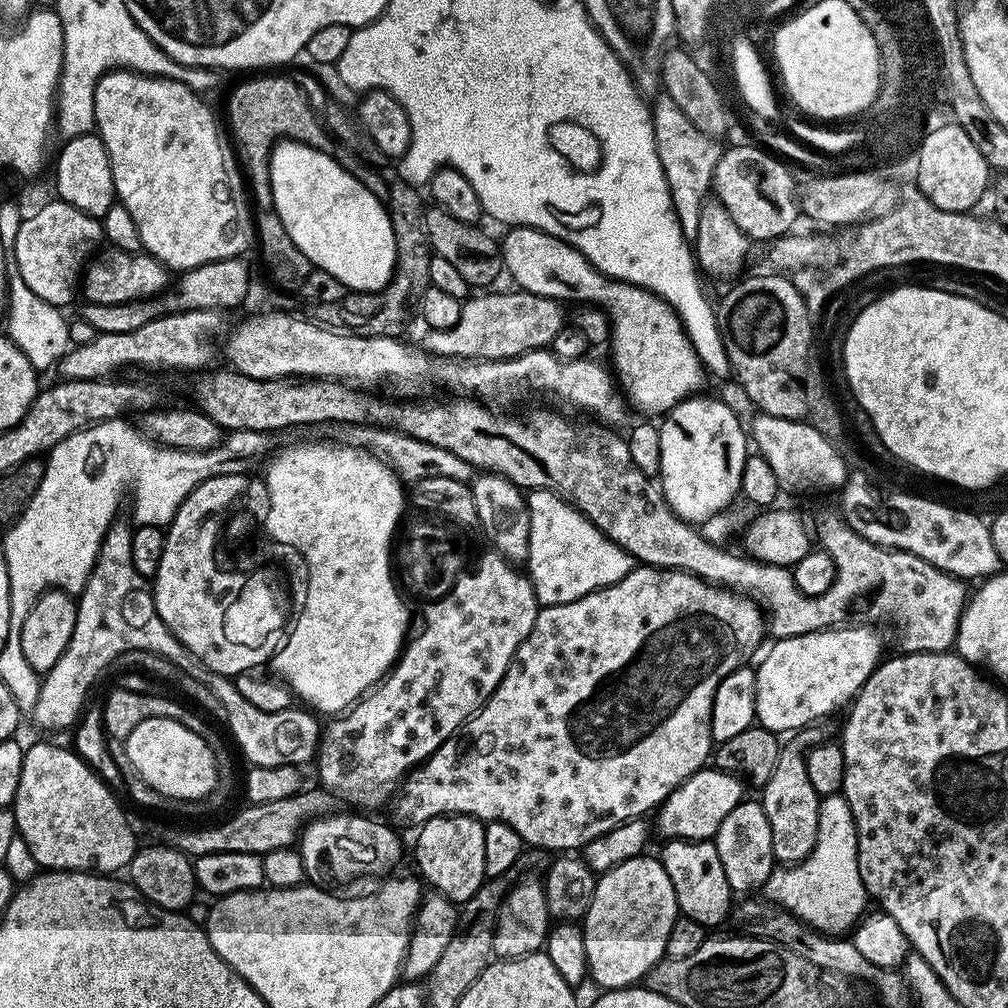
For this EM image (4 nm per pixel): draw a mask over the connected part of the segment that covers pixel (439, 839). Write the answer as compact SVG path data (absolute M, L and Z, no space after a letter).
M435 816L425 824L419 825L416 836L416 864L420 867L419 875L425 881L429 880L431 887L441 892L446 898L450 898L453 904L459 906L469 900L475 892L484 884L486 879L486 858L482 854L485 821L475 820L472 816Z

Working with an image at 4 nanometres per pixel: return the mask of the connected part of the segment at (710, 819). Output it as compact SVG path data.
M705 766L696 772L690 778L686 778L679 786L672 791L667 798L655 809L656 824L654 820L654 832L664 836L665 841L669 840L712 840L715 837L719 827L722 826L722 820L726 818L730 810L734 810L741 801L745 799L744 788L746 784L741 777L730 773L722 772L715 766Z

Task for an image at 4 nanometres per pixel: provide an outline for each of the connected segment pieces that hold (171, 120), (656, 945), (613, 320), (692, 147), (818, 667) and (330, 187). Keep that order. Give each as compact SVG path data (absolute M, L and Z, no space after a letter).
M127 70L105 72L96 83L94 90L94 114L96 115L94 128L101 142L106 146L106 154L110 158L119 203L123 204L126 210L130 210L130 218L134 218L138 226L143 251L154 259L161 260L165 268L175 270L177 273L187 272L190 268L197 268L215 260L234 260L243 257L248 243L251 240L253 243L254 240L254 216L250 211L249 197L246 195L246 181L241 173L240 165L236 163L236 153L226 139L221 125L220 128L216 125L215 114L200 100L203 99L191 88L182 86L178 82L164 80L161 76L143 76L140 72Z
M641 854L614 866L596 881L594 898L583 918L582 927L586 938L586 962L588 976L597 984L597 989L631 988L643 981L645 974L659 960L665 959L666 938L670 938L670 926L678 915L674 886L670 874L661 866L655 855Z
M512 226L502 236L500 255L504 257L507 275L516 279L515 287L525 292L533 292L539 296L553 296L558 301L581 300L581 305L595 306L603 311L610 325L610 349L612 348L611 371L618 381L618 388L626 397L627 403L632 404L640 412L660 412L666 414L675 404L681 404L688 397L697 395L706 379L703 364L690 342L684 329L684 323L676 316L667 302L637 284L624 284L621 280L613 280L598 271L580 251L557 236L546 234L537 228L522 228Z
M659 93L652 104L652 129L655 136L655 148L659 161L666 173L667 188L670 190L671 202L678 214L683 238L692 246L698 236L698 218L710 192L712 174L720 161L723 147L717 139L704 135L692 124L690 118L682 112L667 93Z
M837 626L822 632L811 632L805 636L795 636L785 640L776 640L773 648L764 656L760 665L755 665L756 674L756 715L759 727L766 728L777 734L795 733L815 725L816 720L831 714L835 708L843 709L849 702L855 700L860 687L870 678L877 664L882 659L880 653L880 636L875 627L848 628Z
M296 140L279 141L268 159L276 208L274 216L281 220L294 246L302 250L313 269L325 272L353 292L380 292L391 282L392 271L396 268L396 230L381 197L366 190L356 175L338 161L336 156L327 156Z

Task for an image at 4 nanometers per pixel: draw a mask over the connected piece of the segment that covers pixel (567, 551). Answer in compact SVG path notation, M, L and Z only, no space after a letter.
M544 488L529 491L527 498L530 510L530 554L526 572L540 605L574 602L595 588L605 588L626 578L630 570L628 552L606 538L606 534L593 526L577 508Z

